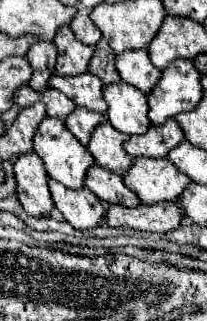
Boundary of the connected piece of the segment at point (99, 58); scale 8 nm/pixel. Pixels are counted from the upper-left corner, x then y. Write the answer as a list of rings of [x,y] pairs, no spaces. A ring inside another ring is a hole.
[[[103,39],[95,45],[95,55],[91,57],[87,71],[91,75],[99,77],[105,85],[121,81],[121,77],[119,77],[119,73],[115,69],[115,53],[111,51],[109,43],[105,43]]]

